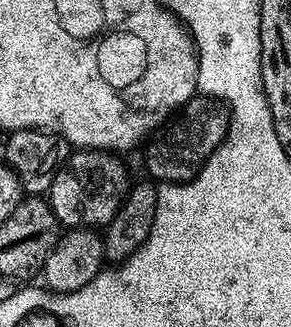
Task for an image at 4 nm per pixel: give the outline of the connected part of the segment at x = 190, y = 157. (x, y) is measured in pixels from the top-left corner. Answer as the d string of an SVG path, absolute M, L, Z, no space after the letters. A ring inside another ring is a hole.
M205 95L191 97L177 116L145 146L146 169L151 173L149 176L158 183L189 181L194 176L196 167L201 166L206 158L225 141L227 128L227 110L217 100Z

